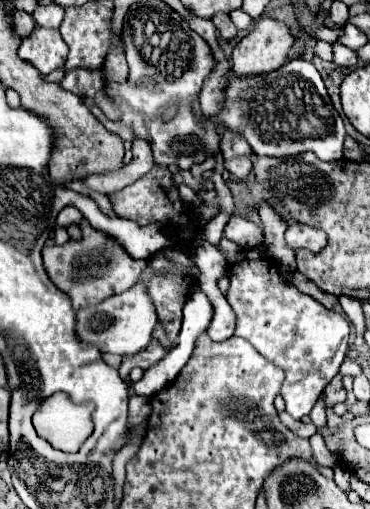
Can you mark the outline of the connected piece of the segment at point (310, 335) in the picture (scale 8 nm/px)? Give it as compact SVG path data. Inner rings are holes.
M243 248L227 272L231 284L227 300L237 314L235 336L245 338L253 348L285 372L281 396L293 418L307 416L323 388L337 376L347 354L349 322L345 316L327 310L317 300L301 294L291 282L281 278L279 266L271 254Z

